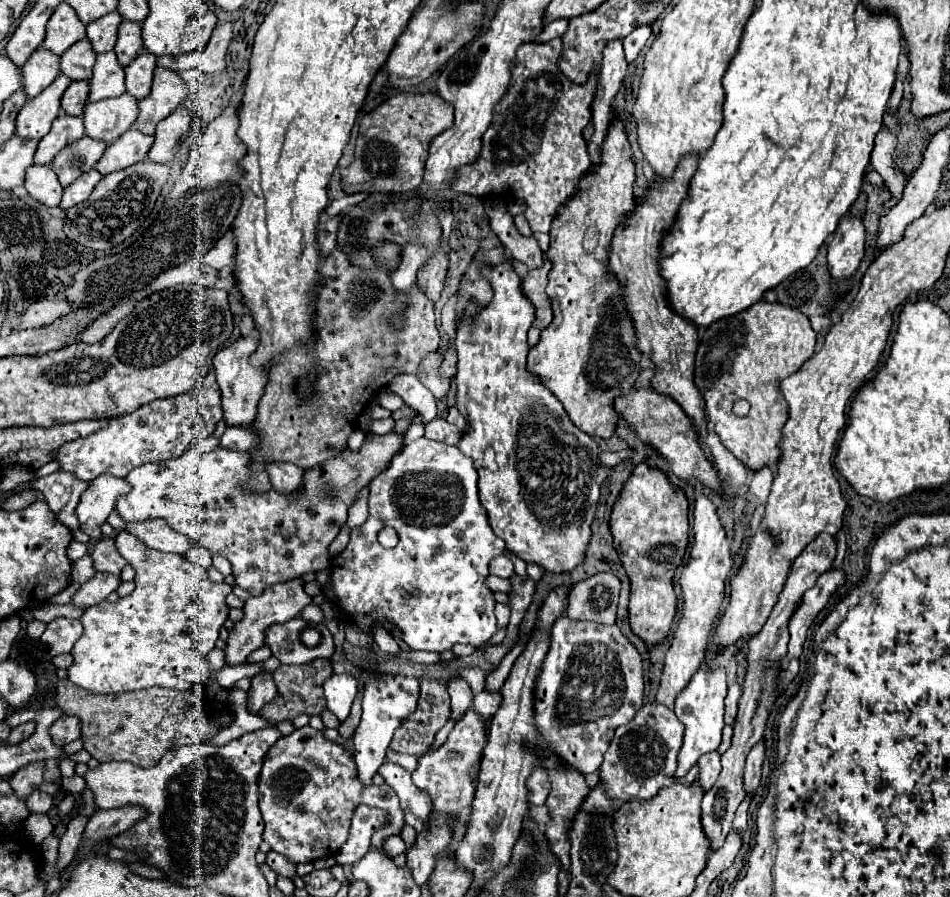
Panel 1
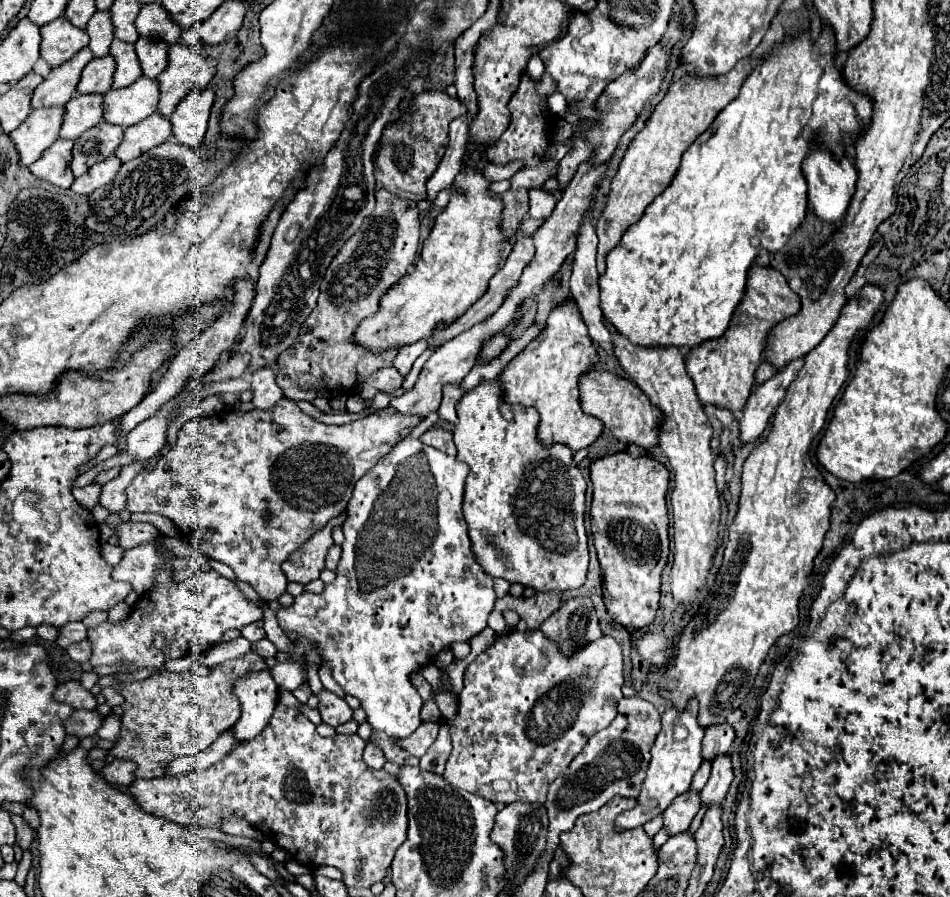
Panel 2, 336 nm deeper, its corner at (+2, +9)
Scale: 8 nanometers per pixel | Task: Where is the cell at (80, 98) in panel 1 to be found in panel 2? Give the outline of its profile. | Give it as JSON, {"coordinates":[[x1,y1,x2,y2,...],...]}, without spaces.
{"coordinates":[[112,56,90,60,82,72,78,92,80,94,106,94,112,88,114,70,116,70,116,62]]}

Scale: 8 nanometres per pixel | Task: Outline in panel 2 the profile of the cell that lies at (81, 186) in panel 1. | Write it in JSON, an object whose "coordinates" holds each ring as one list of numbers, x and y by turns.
{"coordinates":[[112,156,104,162,98,162,84,176,76,178,70,190,74,190,76,194,92,194,94,190,98,190,98,188,106,186,108,182,112,182,116,172,120,170,120,166,122,166,122,162,116,156]]}

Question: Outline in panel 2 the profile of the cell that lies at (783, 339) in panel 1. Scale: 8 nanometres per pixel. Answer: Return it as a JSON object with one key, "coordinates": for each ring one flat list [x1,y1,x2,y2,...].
{"coordinates":[[752,264,748,272,748,292,744,292,744,300,740,300,740,308,736,308,728,332,720,338,698,344,686,356,686,370,696,386,700,402,740,412,754,386,754,372,760,364,770,328,786,316,794,316,798,310,800,298,790,290,782,274,770,266]]}

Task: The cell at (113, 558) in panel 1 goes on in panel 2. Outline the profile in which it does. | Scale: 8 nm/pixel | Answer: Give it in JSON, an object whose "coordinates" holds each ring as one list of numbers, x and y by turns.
{"coordinates":[[124,522,118,528,120,546,126,548,126,550,140,546,140,544,146,544,146,542,154,540,158,534,160,534,158,528,152,526,152,524,146,524,146,522]]}

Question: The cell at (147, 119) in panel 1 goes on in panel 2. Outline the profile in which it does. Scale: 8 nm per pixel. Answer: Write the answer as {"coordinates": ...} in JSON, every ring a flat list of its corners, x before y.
{"coordinates":[[174,44,168,48,168,66,158,76,160,82,160,102,158,112,164,118,170,118,176,104,184,98,184,94,206,88,214,78,216,68,206,62,206,58,198,56,190,50,190,46]]}

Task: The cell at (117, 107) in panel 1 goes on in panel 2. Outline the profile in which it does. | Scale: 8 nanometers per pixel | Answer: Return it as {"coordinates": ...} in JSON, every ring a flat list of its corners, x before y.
{"coordinates":[[140,76,134,84,104,94,104,120,122,128,134,126,156,112,158,84,148,76]]}

